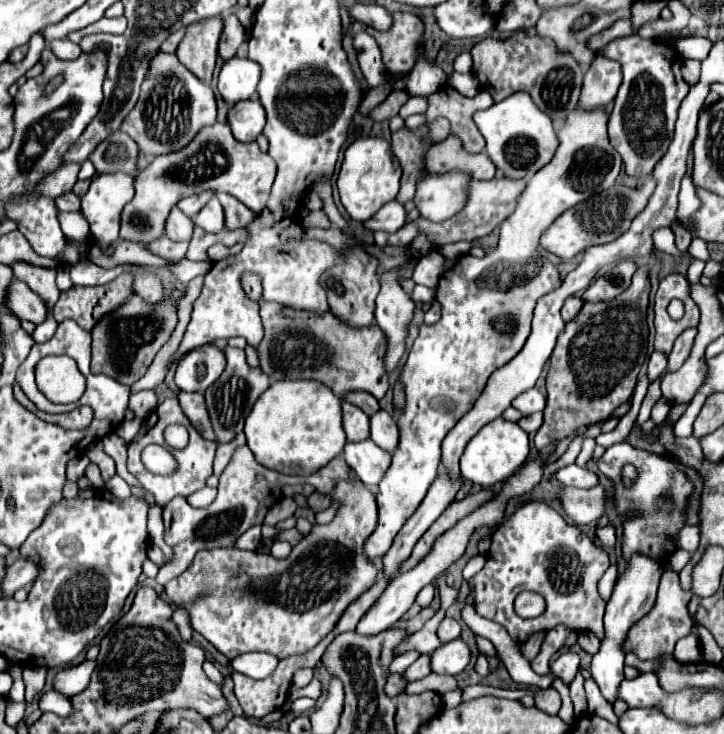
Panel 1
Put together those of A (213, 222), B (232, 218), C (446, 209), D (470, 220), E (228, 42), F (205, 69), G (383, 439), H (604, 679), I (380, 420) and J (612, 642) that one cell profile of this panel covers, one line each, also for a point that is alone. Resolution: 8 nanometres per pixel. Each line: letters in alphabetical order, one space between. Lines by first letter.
A
B
C
D
E
F
G I
H J

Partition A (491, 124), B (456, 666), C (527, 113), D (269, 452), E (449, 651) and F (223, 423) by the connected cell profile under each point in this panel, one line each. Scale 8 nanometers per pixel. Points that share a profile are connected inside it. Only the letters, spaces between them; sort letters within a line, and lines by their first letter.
A C
B E
D
F

